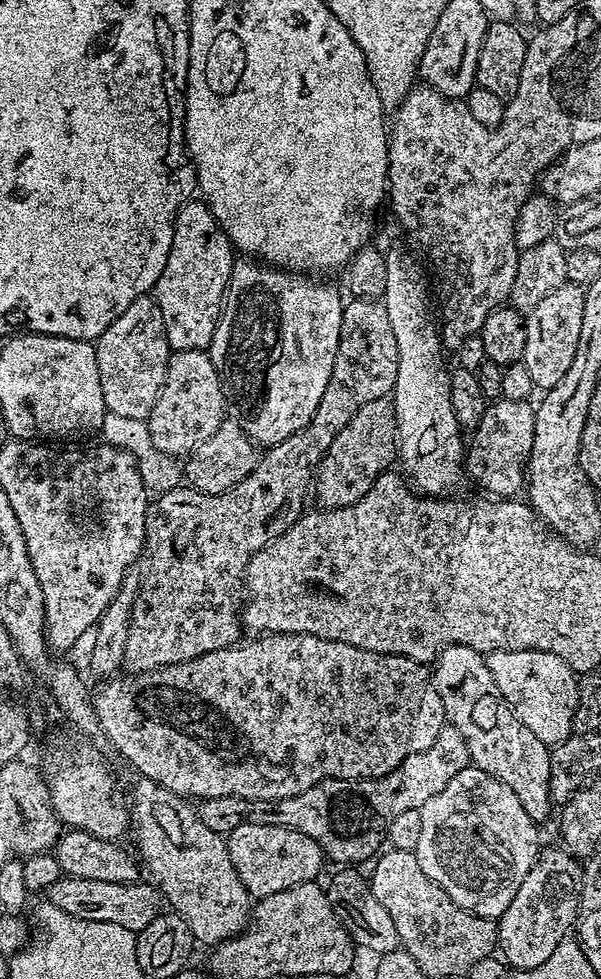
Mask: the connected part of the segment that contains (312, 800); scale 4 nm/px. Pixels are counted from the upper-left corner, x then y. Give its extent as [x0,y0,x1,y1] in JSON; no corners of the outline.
[198,723,469,866]

